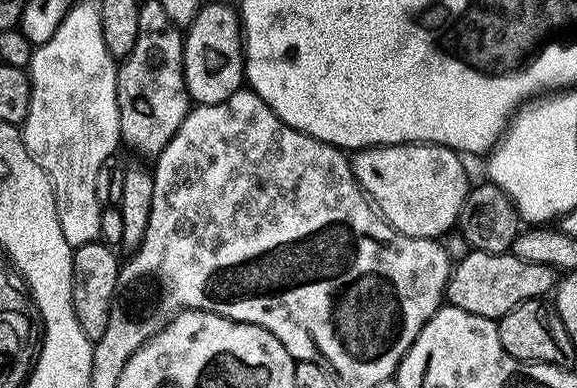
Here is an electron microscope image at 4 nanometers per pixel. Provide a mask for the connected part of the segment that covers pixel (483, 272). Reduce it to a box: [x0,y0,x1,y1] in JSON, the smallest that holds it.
[445,250,556,320]

